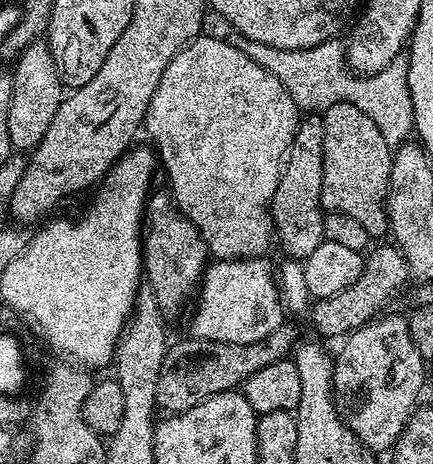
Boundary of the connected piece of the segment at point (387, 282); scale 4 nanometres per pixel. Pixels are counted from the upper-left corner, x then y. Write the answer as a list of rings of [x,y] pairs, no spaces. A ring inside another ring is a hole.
[[[396,244],[381,245],[365,257],[365,266],[355,283],[335,295],[318,297],[312,302],[313,329],[321,337],[344,339],[359,327],[368,325],[382,312],[381,309],[405,284],[411,281],[407,259]]]

